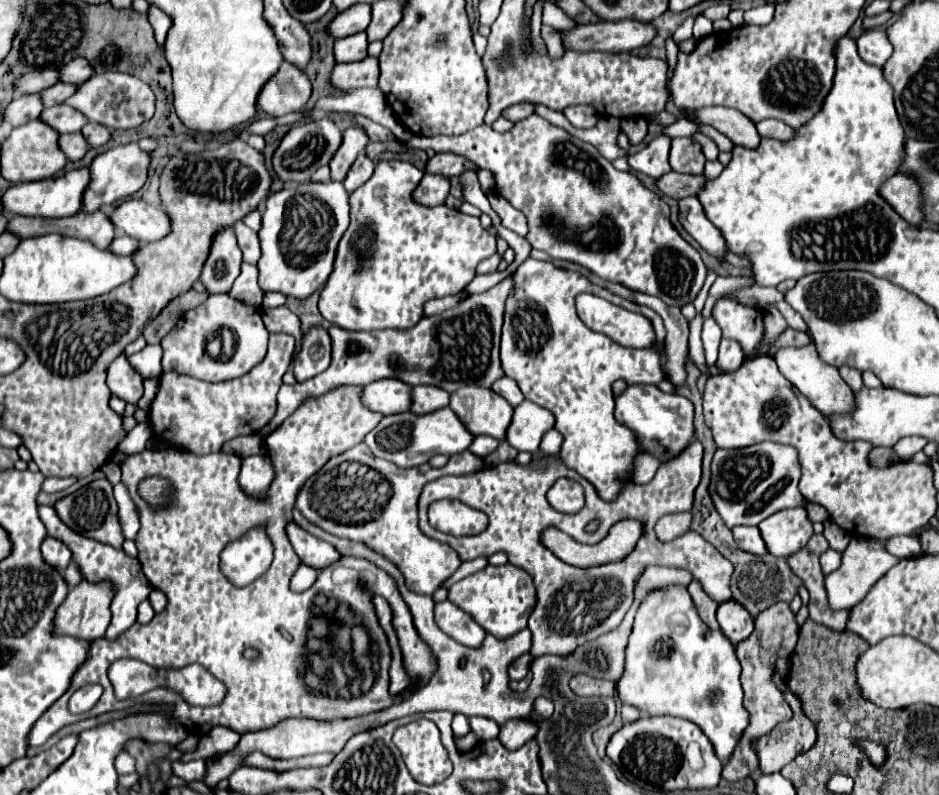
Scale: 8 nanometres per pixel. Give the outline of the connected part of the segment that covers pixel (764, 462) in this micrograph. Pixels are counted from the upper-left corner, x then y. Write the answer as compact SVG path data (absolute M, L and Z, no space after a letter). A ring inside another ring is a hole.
M766 441L744 449L718 449L712 461L710 495L726 527L758 525L776 511L806 505L798 491L798 481L800 463L796 461L796 451L788 445Z

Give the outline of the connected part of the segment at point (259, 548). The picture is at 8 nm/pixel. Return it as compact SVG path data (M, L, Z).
M256 527L222 551L220 567L234 585L244 587L260 577L270 567L270 563L272 543L268 541L264 529Z

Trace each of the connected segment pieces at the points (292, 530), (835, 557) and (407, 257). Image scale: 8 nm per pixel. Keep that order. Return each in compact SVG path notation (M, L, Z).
M288 521L286 535L288 535L288 541L292 543L296 555L300 557L300 561L308 567L314 567L320 571L340 559L340 553L330 543L306 533L294 521Z
M828 549L828 551L820 557L820 563L822 563L824 575L828 575L828 573L832 573L832 571L836 571L836 569L840 567L840 563L842 563L842 553L840 553L840 551L834 551L834 549Z
M380 161L374 169L374 175L356 191L350 193L350 225L346 229L346 233L342 235L340 243L338 243L338 251L336 251L336 261L334 261L334 271L328 279L328 283L324 285L322 293L320 293L320 303L318 309L322 313L322 317L326 321L330 321L332 325L338 325L346 331L372 331L372 329L410 329L414 327L420 319L422 319L422 307L426 301L436 299L436 297L446 297L446 295L458 295L462 293L462 289L474 279L476 275L476 265L482 261L482 257L490 257L496 251L496 237L490 231L482 231L480 219L478 217L470 217L464 215L456 209L450 209L446 205L436 207L426 207L426 205L418 205L412 199L412 191L416 189L416 185L420 183L420 177L424 173L418 171L412 163L408 161Z

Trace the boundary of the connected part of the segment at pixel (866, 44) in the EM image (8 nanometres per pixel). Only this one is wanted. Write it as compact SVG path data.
M882 29L864 31L856 39L856 45L858 45L860 57L876 67L882 67L888 61L888 57L892 55L892 45L888 41L886 31L882 31Z

